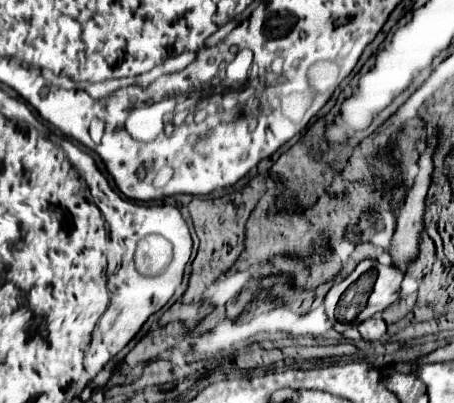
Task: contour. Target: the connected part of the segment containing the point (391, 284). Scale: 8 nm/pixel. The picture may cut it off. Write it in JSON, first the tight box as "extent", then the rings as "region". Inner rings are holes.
{"extent":[355,265,405,323],"region":[[[381,265],[377,267],[377,285],[373,285],[373,293],[367,299],[365,309],[355,317],[357,323],[365,321],[367,317],[373,317],[375,313],[381,313],[389,305],[393,305],[399,299],[401,293],[401,275],[405,275],[395,265]]]}

